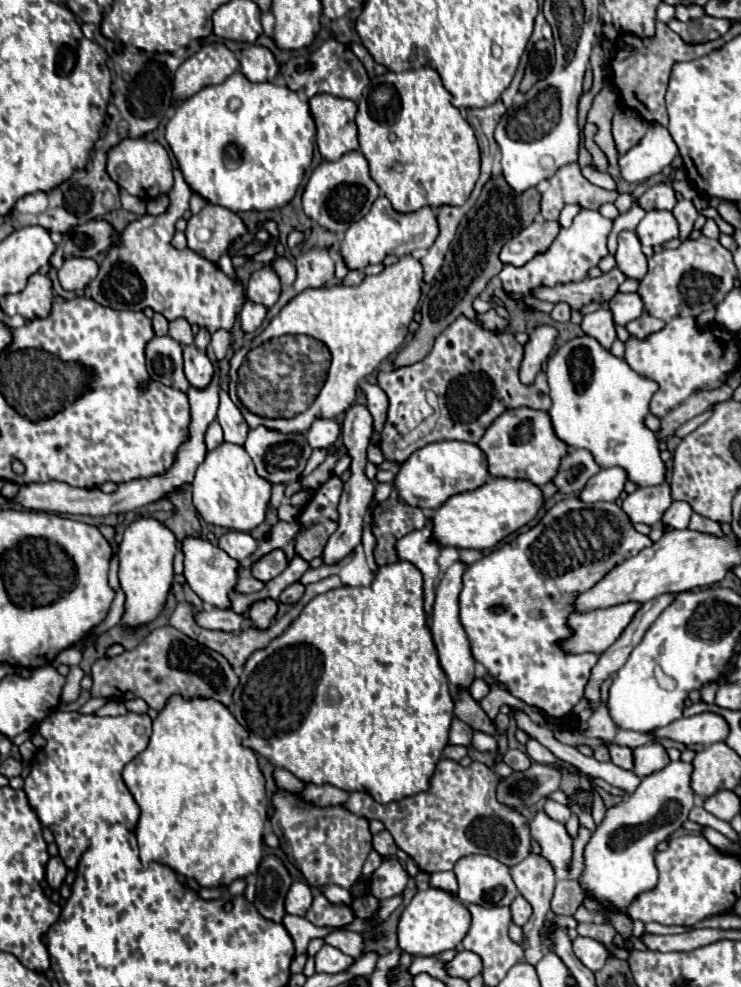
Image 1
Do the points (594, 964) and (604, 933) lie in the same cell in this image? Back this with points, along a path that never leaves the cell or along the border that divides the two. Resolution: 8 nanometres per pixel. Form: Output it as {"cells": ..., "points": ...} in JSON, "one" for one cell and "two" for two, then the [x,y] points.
{"cells":"two","points":[[579,935],[586,938],[592,938],[592,940],[597,940],[598,942],[600,942],[600,944],[605,945],[605,947],[609,949],[610,952]]}

